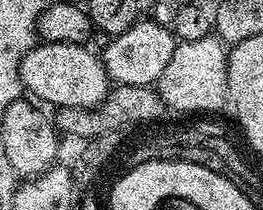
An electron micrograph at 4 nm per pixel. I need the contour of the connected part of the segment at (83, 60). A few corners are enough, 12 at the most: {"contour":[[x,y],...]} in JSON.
{"contour":[[48,41],[22,56],[31,98],[86,105],[109,77],[90,47]]}

